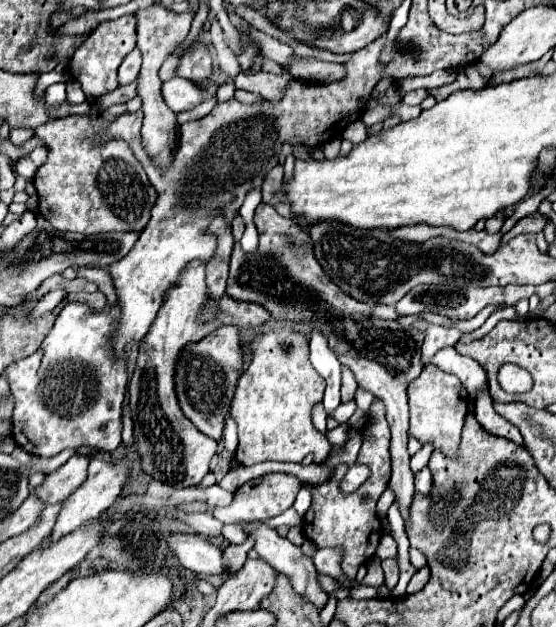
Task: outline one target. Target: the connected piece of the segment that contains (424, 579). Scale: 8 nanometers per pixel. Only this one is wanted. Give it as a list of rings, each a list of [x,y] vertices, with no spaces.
[[[428,566],[419,569],[418,572],[416,572],[414,576],[412,576],[407,586],[406,592],[408,594],[413,594],[420,591],[428,582],[429,578],[430,578],[430,569]]]

